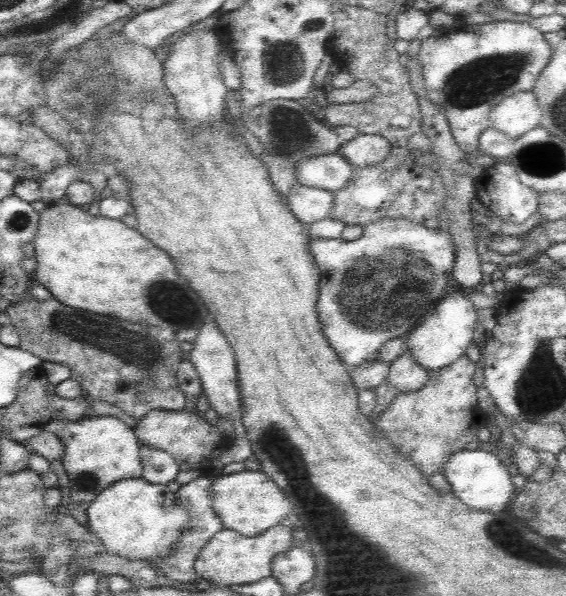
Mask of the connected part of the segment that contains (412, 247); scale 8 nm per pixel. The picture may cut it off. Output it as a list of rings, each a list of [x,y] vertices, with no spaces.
[[[388,217],[367,225],[356,241],[313,239],[310,249],[320,272],[317,314],[325,339],[348,368],[362,365],[389,339],[406,336],[421,321],[423,307],[433,305],[447,294],[445,287],[453,278],[456,246],[449,229],[427,229],[411,221]]]

